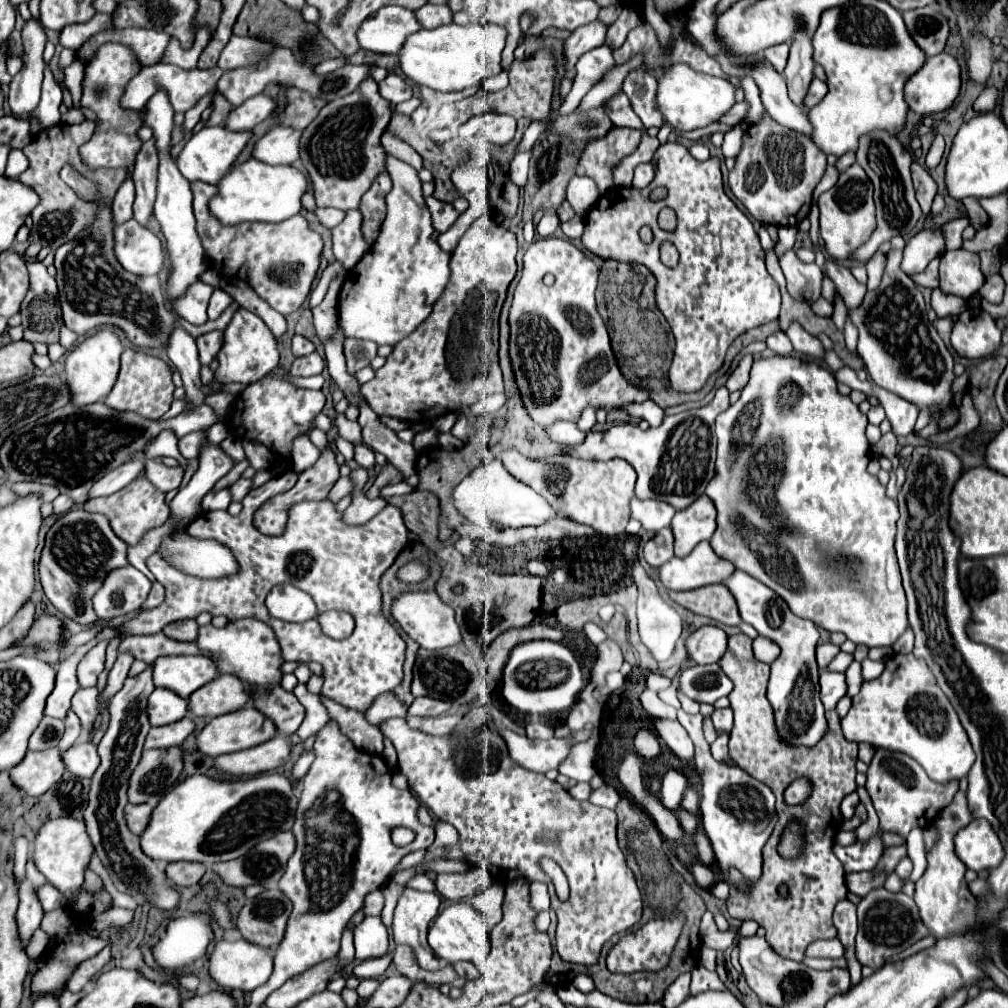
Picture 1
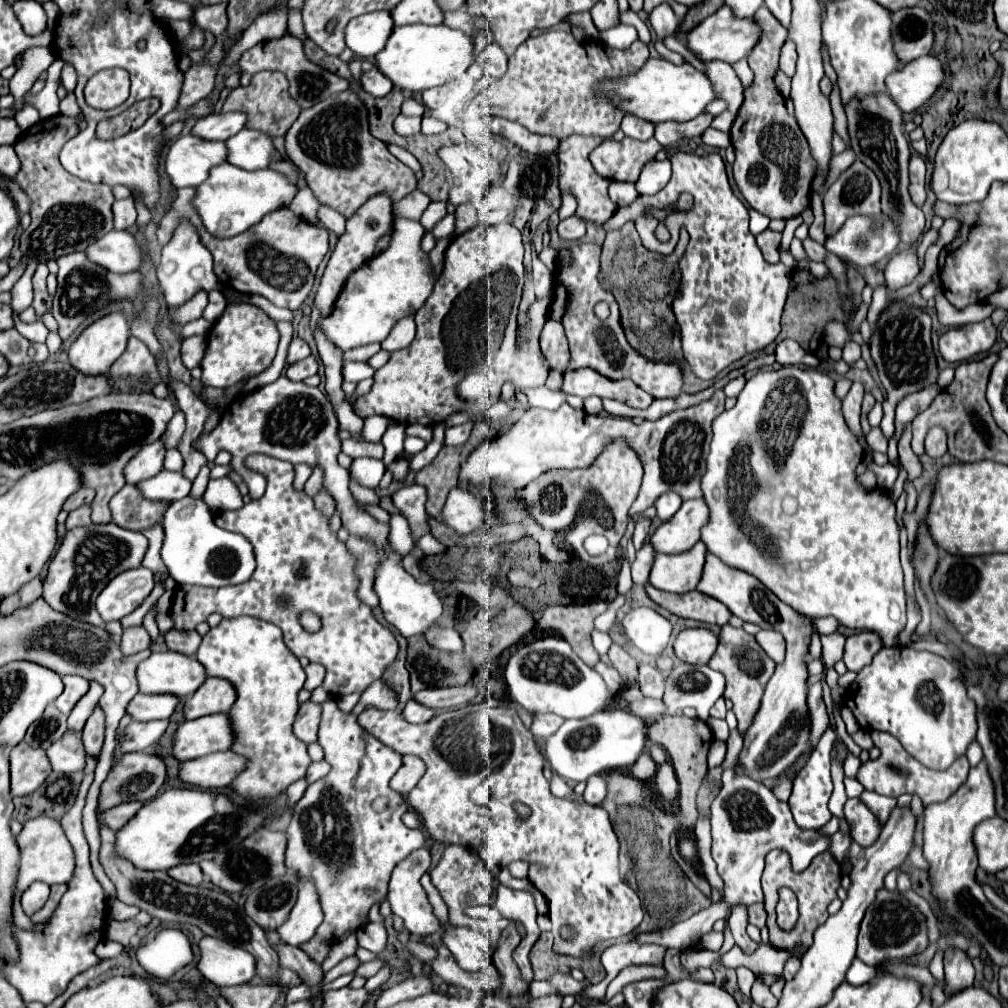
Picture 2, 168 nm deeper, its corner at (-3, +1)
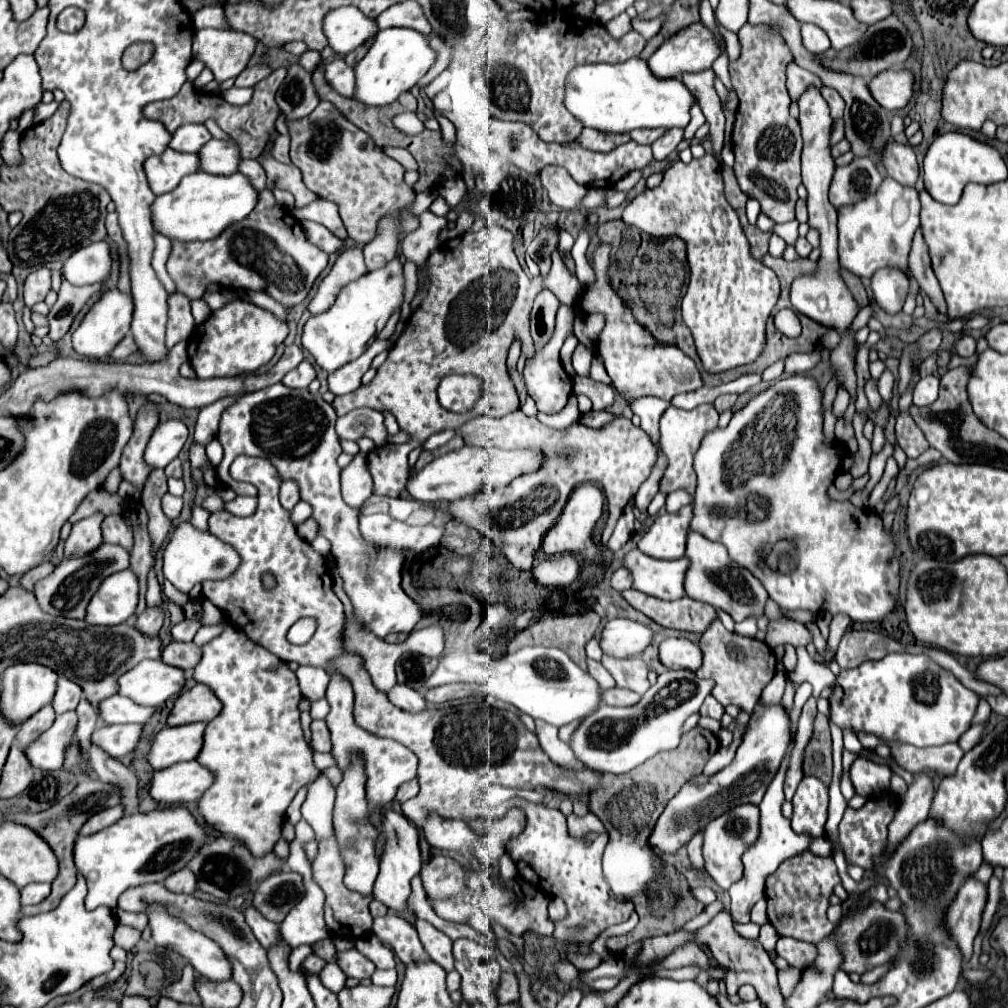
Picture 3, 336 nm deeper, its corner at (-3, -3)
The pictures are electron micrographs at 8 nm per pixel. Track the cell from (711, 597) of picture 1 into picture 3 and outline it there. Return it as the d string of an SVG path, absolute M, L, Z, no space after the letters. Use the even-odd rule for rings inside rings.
M630 588L630 590L622 592L622 598L632 608L636 608L638 612L642 612L644 616L648 616L650 620L654 620L656 624L660 624L664 628L702 634L710 626L710 622L716 618L716 610L712 606L708 606L704 602L696 602L688 596L666 602L666 600L646 596L646 594Z

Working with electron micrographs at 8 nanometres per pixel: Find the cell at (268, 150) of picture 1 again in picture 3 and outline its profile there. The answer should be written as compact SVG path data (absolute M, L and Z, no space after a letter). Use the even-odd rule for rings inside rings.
M208 140L204 148L198 152L200 170L208 174L234 174L240 164L240 148L236 142L224 140Z

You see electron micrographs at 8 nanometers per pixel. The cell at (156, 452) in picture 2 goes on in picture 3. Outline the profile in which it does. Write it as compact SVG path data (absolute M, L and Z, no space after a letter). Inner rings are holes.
M166 420L158 424L158 428L154 430L146 446L144 458L148 460L150 466L164 468L170 460L174 460L180 454L186 438L188 438L188 428L182 420Z

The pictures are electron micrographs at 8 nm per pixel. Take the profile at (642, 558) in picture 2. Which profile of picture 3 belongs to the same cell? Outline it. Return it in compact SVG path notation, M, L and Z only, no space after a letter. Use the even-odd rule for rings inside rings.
M618 568L616 572L612 572L610 576L610 586L618 592L626 590L626 588L632 588L632 580L630 580L630 574L624 570L624 568Z

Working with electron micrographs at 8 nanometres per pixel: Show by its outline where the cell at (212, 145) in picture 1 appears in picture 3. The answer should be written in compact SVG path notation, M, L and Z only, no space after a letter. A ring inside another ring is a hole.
M164 150L160 156L150 156L144 162L144 174L154 194L166 194L178 186L178 182L198 170L198 156Z

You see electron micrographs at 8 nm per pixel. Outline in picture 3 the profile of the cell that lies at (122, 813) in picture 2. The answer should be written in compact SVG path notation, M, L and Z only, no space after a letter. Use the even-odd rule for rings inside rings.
M112 806L112 808L106 808L102 812L96 812L94 816L90 816L86 820L86 824L80 828L80 836L90 836L94 832L100 832L108 826L112 826L114 822L118 822L122 818L122 806Z

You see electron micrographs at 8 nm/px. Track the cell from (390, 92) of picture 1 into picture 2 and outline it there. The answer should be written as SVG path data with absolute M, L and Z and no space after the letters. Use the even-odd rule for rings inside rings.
M372 68L362 76L362 86L372 96L386 96L388 92L392 92L392 82L384 80L384 74L378 68Z

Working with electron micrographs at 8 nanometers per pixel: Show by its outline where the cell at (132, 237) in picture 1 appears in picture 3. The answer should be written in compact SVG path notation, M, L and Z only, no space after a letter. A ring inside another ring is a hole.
M96 242L74 252L62 264L62 276L76 286L96 284L108 278L112 266L110 248L106 242Z

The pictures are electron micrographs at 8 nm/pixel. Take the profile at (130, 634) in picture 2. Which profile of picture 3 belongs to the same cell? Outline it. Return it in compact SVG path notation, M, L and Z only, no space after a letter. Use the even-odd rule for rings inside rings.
M148 606L148 608L138 616L136 628L138 628L140 632L144 632L146 636L156 636L158 630L162 628L162 622L164 622L164 610L162 610L162 606Z

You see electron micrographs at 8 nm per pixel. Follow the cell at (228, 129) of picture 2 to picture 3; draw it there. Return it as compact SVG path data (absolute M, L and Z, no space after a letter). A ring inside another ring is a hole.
M188 124L172 132L168 148L174 148L176 152L198 152L210 138L210 132L202 124Z

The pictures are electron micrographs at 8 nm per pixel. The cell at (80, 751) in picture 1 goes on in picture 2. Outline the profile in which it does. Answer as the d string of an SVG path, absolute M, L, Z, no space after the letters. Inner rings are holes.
M68 730L60 742L56 742L56 744L52 744L52 748L48 748L46 754L50 758L52 768L62 774L80 772L86 766L86 752L84 752L80 732Z

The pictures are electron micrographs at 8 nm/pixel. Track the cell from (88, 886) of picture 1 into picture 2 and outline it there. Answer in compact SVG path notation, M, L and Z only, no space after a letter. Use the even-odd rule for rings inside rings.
M82 790L76 798L74 808L62 818L64 832L76 852L76 874L70 880L68 890L64 892L58 908L54 910L52 918L46 924L36 924L32 930L14 928L22 956L20 956L20 962L16 964L2 964L6 978L20 992L26 1004L34 1000L42 1004L50 1004L54 998L64 994L64 990L68 988L74 976L100 962L100 958L94 954L94 946L102 940L102 930L106 920L106 900L104 900L102 886L92 874L90 848L82 830L84 798L86 798L86 792Z

